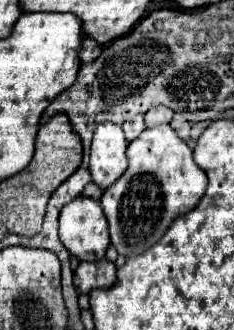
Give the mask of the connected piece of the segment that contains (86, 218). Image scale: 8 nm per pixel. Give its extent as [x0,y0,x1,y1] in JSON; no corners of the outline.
[60,196,110,260]

